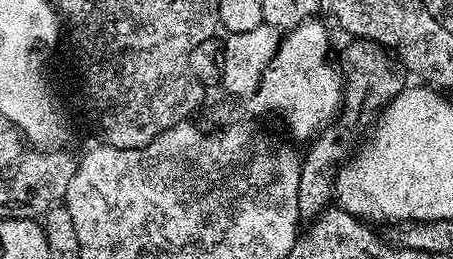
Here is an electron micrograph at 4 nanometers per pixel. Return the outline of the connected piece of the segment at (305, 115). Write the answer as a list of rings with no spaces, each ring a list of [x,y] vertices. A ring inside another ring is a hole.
[[[319,19],[302,21],[282,38],[271,66],[263,74],[259,89],[252,93],[249,104],[259,113],[280,113],[296,142],[310,142],[340,116],[343,107],[343,78],[336,66],[327,62],[331,53],[331,37]]]

